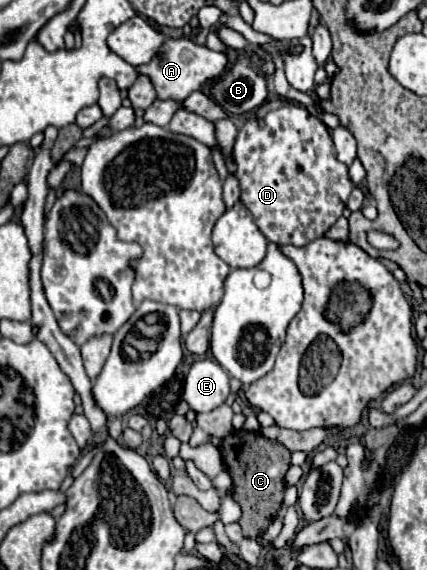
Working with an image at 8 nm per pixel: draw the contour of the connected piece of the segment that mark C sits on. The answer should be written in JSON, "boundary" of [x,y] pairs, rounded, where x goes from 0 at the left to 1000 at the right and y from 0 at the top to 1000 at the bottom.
{"boundary":[[[569,753],[536,760],[518,774],[518,795],[522,812],[546,840],[546,872],[569,889],[569,907],[560,914],[569,939],[602,946],[625,932],[630,918],[649,907],[663,886],[663,833],[681,816],[681,795],[658,777]]]}

